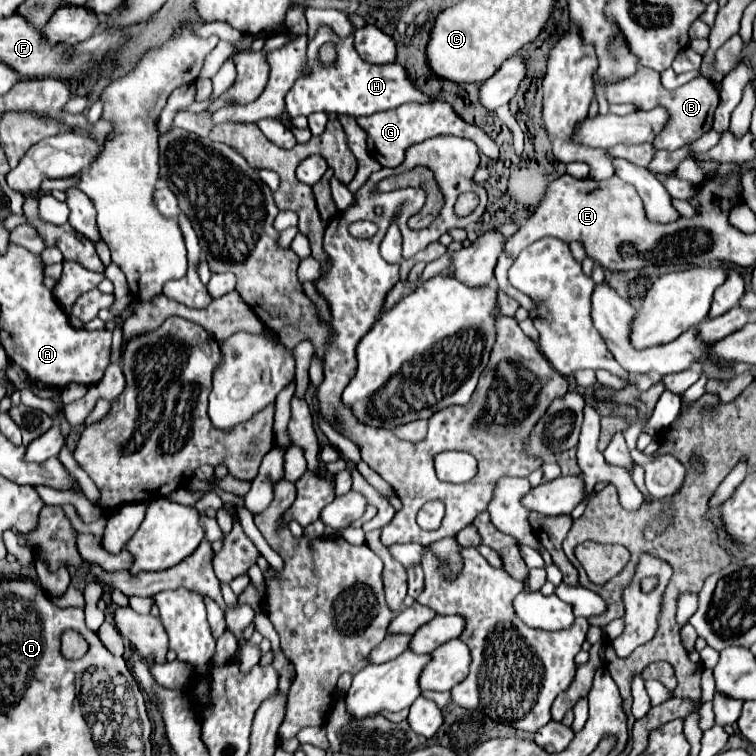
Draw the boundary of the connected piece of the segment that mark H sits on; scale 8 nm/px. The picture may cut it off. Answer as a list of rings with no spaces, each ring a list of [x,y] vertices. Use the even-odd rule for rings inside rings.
[[[320,27],[316,37],[308,43],[308,65],[312,73],[308,77],[302,77],[294,83],[294,87],[286,93],[286,109],[292,117],[308,117],[316,111],[326,113],[346,113],[352,117],[364,117],[372,115],[376,111],[388,111],[396,109],[404,103],[416,101],[416,103],[432,103],[434,99],[424,95],[414,81],[410,79],[408,71],[398,63],[388,65],[372,65],[358,57],[358,53],[352,47],[352,37],[340,39],[334,35],[330,27]],[[322,43],[334,43],[338,51],[338,59],[334,67],[320,67],[318,65],[318,49]]]

